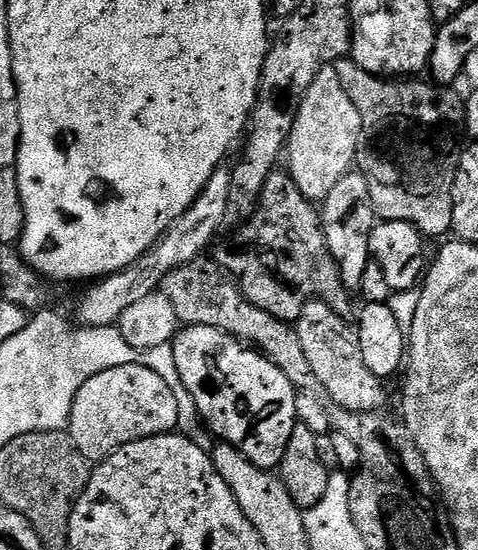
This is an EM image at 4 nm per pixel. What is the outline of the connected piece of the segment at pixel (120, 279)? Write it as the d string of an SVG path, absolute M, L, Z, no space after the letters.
M231 170L215 171L210 181L206 181L202 193L198 193L194 205L190 205L190 209L186 209L186 213L182 213L182 217L178 217L178 221L170 225L170 229L160 238L159 243L142 257L138 257L138 261L134 261L129 267L106 275L89 286L92 288L85 293L84 300L80 303L79 322L86 327L111 327L119 324L122 313L126 313L130 305L142 301L142 297L157 294L164 286L165 277L174 273L174 269L201 258L207 252L204 250L213 246L217 238L215 235L219 233L220 226L228 215L228 206L233 206L233 203Z

